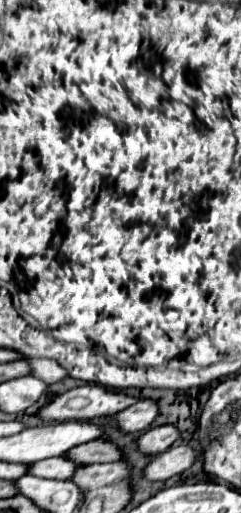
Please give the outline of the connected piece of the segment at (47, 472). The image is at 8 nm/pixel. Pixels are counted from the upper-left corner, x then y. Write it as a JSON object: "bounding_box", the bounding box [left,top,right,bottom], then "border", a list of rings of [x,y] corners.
{"bounding_box":[30,458,80,480],"border":[[[46,458],[42,462],[34,462],[30,466],[30,474],[34,476],[42,476],[42,478],[58,478],[58,480],[68,480],[76,474],[76,470],[80,468],[78,462],[70,460],[70,458]]]}

